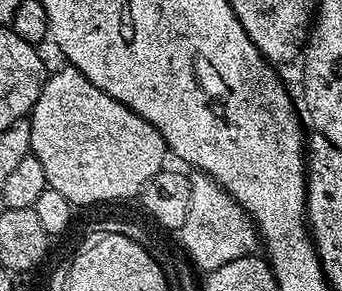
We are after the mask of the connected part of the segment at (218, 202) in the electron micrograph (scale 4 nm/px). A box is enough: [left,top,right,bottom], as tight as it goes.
[179,174,259,273]

